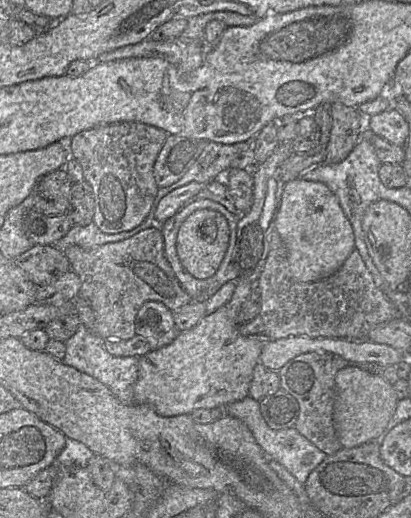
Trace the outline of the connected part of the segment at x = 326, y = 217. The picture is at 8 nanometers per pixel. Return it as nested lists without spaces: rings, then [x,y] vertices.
[[[301,177],[285,183],[274,230],[279,233],[286,247],[291,275],[301,283],[321,281],[332,276],[355,249],[352,225],[334,192],[322,182],[307,181]]]

